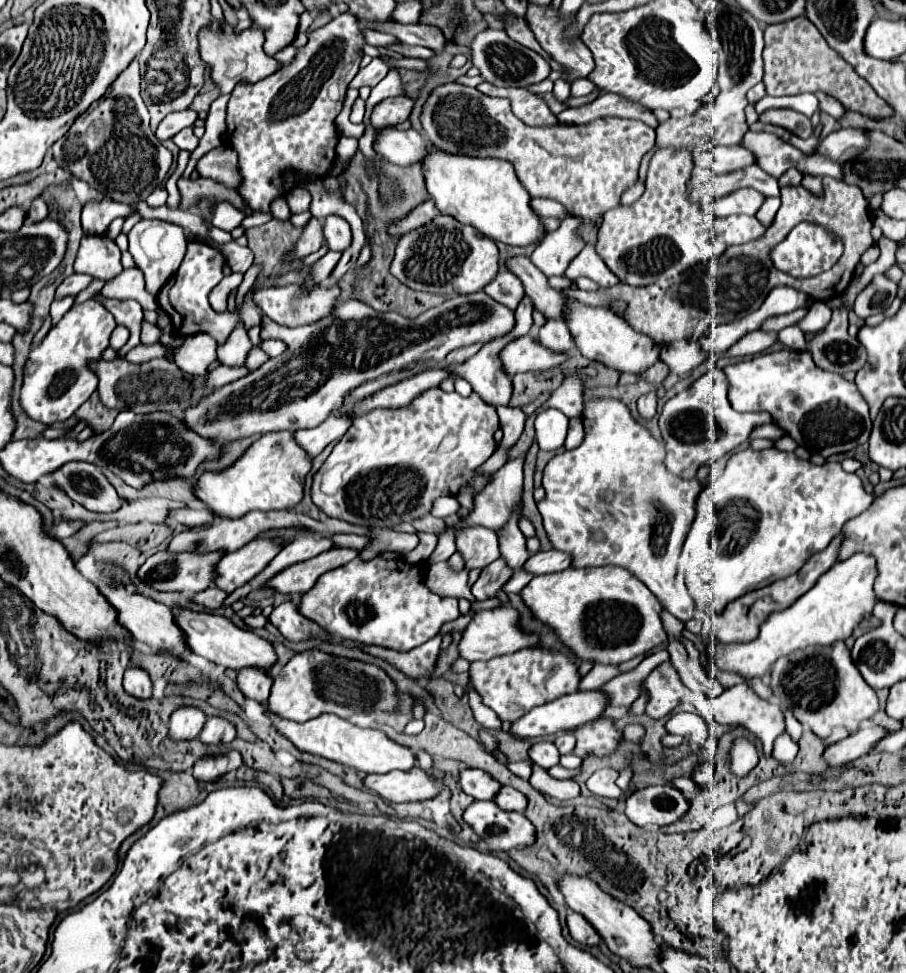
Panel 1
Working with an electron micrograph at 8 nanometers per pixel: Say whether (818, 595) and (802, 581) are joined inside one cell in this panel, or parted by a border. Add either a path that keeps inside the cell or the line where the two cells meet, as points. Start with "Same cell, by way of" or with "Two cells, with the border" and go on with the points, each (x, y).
Two cells, with the border (750, 641), (757, 638), (759, 626), (769, 614), (791, 606), (805, 592), (811, 590), (817, 583), (817, 580), (831, 566), (834, 566), (838, 560)

